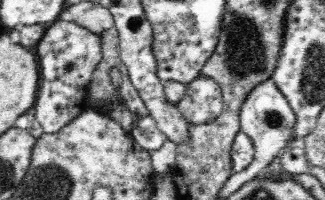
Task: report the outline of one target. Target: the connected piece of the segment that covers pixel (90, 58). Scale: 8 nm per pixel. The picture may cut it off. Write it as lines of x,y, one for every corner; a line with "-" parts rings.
64,17
46,26
34,48
38,61
39,80
34,107
36,119
47,134
59,132
80,112
89,108
88,86
95,66
101,62
101,37

